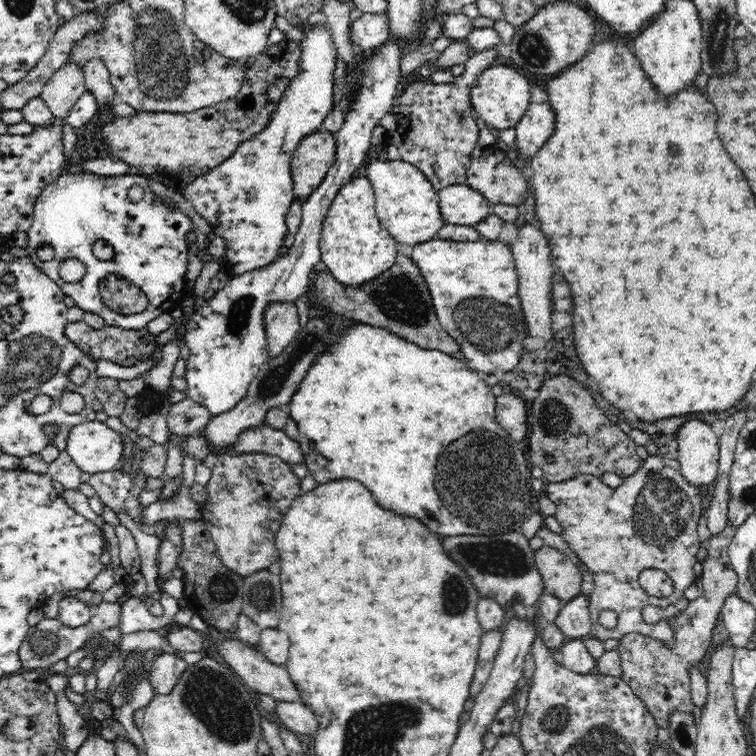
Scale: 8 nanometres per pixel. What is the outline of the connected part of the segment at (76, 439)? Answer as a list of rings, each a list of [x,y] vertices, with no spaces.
[[[86,421],[71,428],[65,450],[84,472],[102,473],[116,468],[123,453],[122,437],[106,423]]]

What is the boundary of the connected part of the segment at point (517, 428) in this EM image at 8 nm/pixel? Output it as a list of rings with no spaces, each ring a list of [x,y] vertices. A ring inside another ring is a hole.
[[[519,394],[495,396],[495,415],[500,426],[518,442],[526,436],[526,404]]]

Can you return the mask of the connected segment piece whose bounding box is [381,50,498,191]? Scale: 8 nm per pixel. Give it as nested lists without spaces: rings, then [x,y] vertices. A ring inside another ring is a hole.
[[[496,50],[476,52],[465,61],[464,72],[446,84],[436,84],[430,79],[416,80],[408,84],[408,88],[393,103],[391,114],[396,119],[396,128],[386,136],[381,157],[385,160],[402,160],[413,164],[427,176],[436,191],[451,184],[464,184],[473,159],[472,150],[476,147],[479,137],[477,112],[471,102],[472,88],[476,85],[478,76],[495,63],[496,56]]]

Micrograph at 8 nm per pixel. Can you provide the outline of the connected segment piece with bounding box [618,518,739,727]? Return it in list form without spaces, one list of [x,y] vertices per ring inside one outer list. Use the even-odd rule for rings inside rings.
[[[730,518],[727,520],[727,523],[724,525],[724,528],[715,535],[712,535],[711,538],[709,538],[709,545],[708,545],[708,556],[703,560],[703,566],[704,566],[704,572],[703,576],[701,578],[701,588],[703,589],[703,596],[700,599],[697,599],[696,601],[692,600],[689,602],[689,604],[686,607],[686,610],[683,612],[680,612],[677,614],[676,621],[671,624],[672,631],[674,631],[673,640],[671,643],[668,643],[668,641],[661,641],[660,639],[652,638],[640,633],[630,633],[626,636],[623,636],[621,639],[619,639],[620,646],[618,648],[618,651],[620,651],[620,655],[622,655],[622,669],[624,669],[624,672],[622,672],[622,678],[627,681],[627,683],[630,686],[630,689],[632,689],[632,693],[640,699],[644,705],[646,705],[646,708],[653,714],[653,717],[655,718],[656,722],[659,722],[659,724],[662,724],[664,727],[667,727],[668,724],[668,717],[670,716],[672,709],[680,709],[684,712],[690,712],[692,713],[692,710],[694,710],[694,702],[691,698],[691,680],[689,677],[689,674],[687,673],[687,668],[691,667],[692,665],[698,664],[699,660],[706,654],[706,649],[708,646],[710,646],[710,639],[712,638],[712,630],[714,628],[714,624],[718,618],[719,612],[721,612],[722,605],[724,604],[724,601],[726,598],[731,595],[732,593],[735,593],[737,591],[737,585],[739,582],[739,577],[737,576],[737,573],[733,570],[731,561],[729,560],[729,554],[728,554],[728,548],[729,544],[732,542],[733,536],[735,535],[735,532],[737,530],[737,526],[730,521]]]

